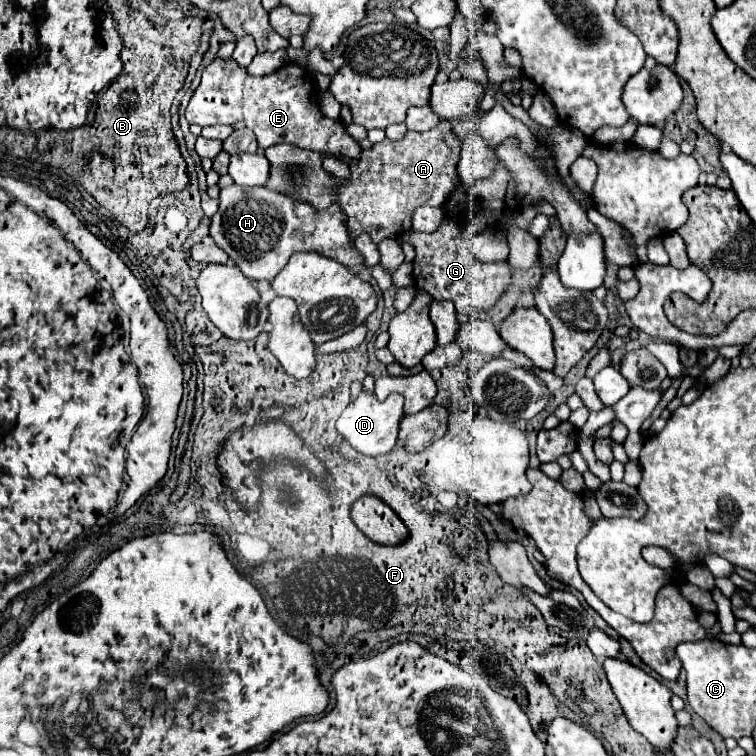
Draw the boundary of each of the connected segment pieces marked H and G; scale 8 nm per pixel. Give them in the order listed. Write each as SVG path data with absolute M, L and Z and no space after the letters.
M232 184L222 188L220 208L212 216L210 236L250 280L272 280L294 252L318 252L344 266L362 266L362 258L348 238L344 214L336 204L324 212L316 212L312 206L264 186L240 188Z
M444 218L440 228L432 234L408 230L402 234L402 240L412 244L416 250L416 258L412 262L416 288L428 292L436 300L452 300L456 310L464 316L470 312L488 312L512 284L512 272L506 262L484 264L474 258L470 246L462 240L462 228L454 218Z

